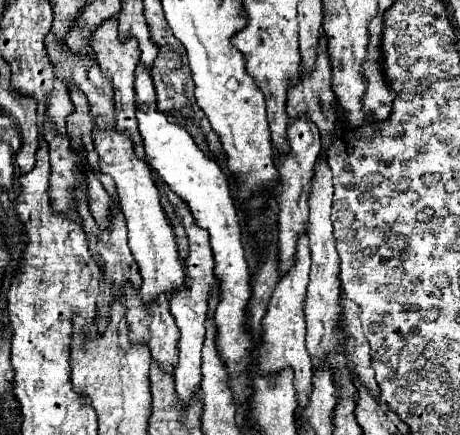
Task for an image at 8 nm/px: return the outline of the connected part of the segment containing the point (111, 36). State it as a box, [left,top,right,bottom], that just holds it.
[90,17,146,161]

